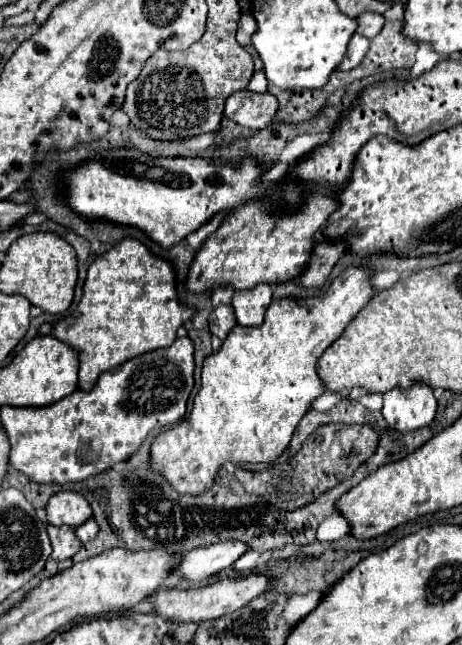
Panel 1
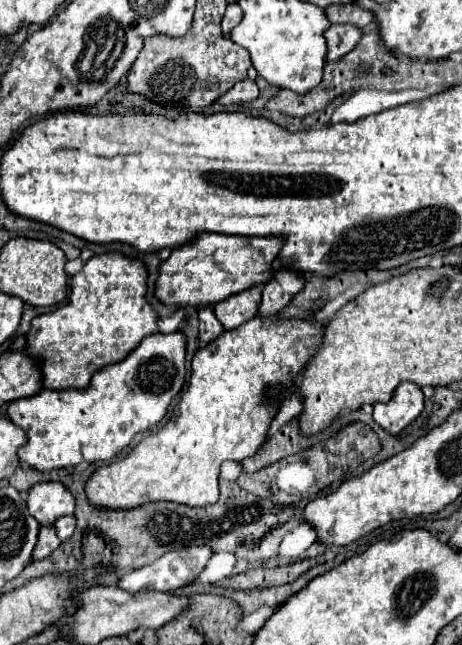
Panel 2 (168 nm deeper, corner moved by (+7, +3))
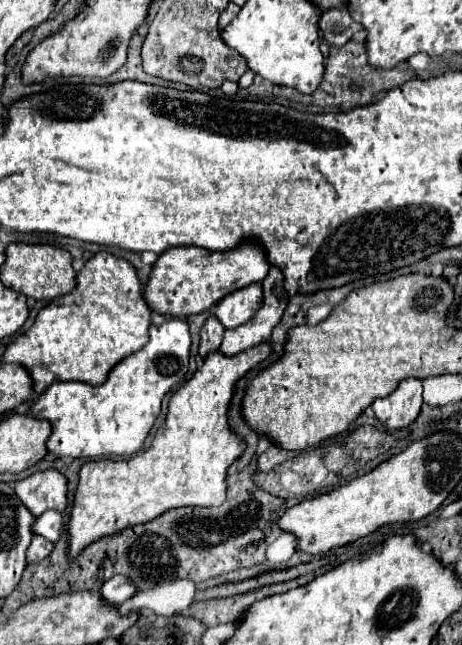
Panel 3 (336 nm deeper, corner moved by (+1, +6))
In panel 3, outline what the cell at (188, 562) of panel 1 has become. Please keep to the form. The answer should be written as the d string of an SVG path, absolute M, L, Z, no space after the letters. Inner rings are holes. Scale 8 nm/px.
M115 575L115 577L111 577L109 581L105 581L105 583L101 585L99 593L101 593L101 597L103 597L109 605L117 607L117 605L121 605L123 601L127 601L129 597L135 595L135 587L133 587L133 583L131 583L127 577Z

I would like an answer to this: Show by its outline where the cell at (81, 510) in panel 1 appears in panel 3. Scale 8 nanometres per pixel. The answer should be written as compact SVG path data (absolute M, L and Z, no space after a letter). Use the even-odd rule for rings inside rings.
M57 469L37 471L17 481L13 489L35 517L47 509L65 511L67 507L67 479Z

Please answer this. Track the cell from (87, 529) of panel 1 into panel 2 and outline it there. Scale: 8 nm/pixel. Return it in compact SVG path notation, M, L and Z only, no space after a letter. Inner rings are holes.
M73 516L59 518L53 526L55 526L55 530L57 530L57 536L59 536L61 540L67 540L67 538L75 532L75 518L73 518Z

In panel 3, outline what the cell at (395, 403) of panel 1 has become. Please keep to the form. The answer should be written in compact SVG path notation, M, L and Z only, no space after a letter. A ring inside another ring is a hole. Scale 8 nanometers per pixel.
M405 379L391 395L381 397L371 405L373 413L387 429L403 429L417 419L423 403L421 393L423 385L419 379Z

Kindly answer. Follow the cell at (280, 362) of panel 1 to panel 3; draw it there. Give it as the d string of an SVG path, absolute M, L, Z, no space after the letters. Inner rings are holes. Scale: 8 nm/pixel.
M261 343L235 357L225 357L219 351L209 353L203 367L171 395L165 421L149 449L125 461L101 459L87 461L81 467L71 515L65 519L71 559L93 541L153 521L169 509L189 505L217 507L225 501L225 471L245 449L243 441L229 431L227 405L235 381L265 359L269 351L269 345Z

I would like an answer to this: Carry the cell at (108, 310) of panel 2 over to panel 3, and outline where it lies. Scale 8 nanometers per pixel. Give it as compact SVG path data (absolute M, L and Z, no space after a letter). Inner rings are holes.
M99 251L79 271L77 289L45 305L33 327L5 349L1 361L21 363L29 371L33 391L39 395L53 381L101 385L123 357L139 351L147 343L149 315L151 309L141 297L141 283L135 269L125 259Z

